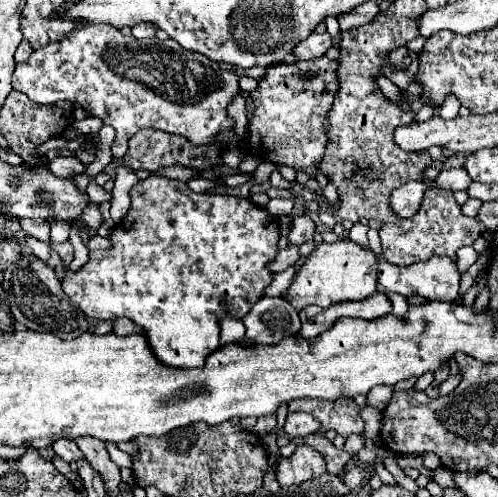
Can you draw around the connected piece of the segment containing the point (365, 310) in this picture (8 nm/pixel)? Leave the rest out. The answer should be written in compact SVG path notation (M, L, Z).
M375 292L373 296L369 296L369 300L361 300L361 318L367 318L367 320L373 320L373 318L379 318L379 316L385 316L393 310L391 306L391 300L381 294L381 292Z

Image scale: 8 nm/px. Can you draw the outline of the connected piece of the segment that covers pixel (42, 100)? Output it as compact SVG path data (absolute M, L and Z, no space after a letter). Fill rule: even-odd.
M87 24L85 28L77 28L61 42L47 44L45 48L35 50L25 64L19 64L13 72L13 88L27 94L37 104L53 104L59 100L77 102L93 116L99 116L105 124L117 130L115 144L111 146L115 158L123 158L127 140L143 130L155 128L171 134L181 134L193 144L209 144L217 132L233 128L233 120L227 118L227 104L237 94L237 76L221 70L217 62L197 54L183 50L175 40L137 40L135 36L123 36L117 28L107 24ZM95 50L111 50L105 56L95 58Z

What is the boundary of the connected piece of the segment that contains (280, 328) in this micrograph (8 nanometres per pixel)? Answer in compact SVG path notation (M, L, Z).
M261 298L247 316L241 318L247 328L245 338L257 344L277 344L301 328L299 312L285 298Z

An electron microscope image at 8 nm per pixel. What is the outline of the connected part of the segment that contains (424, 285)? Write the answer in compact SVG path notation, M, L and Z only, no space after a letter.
M433 256L433 260L417 262L405 268L389 264L387 260L381 260L381 268L379 268L379 286L383 286L389 292L403 294L405 298L411 298L417 294L427 300L451 302L459 296L459 280L461 280L461 274L457 272L457 264L453 260L445 260L443 256Z

